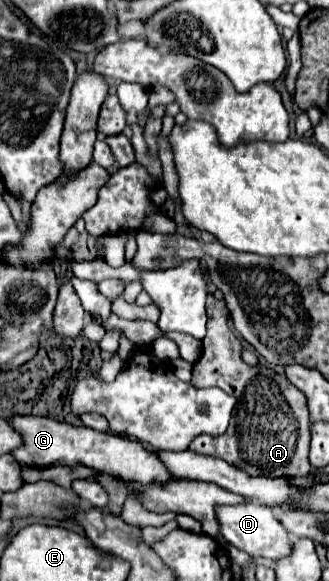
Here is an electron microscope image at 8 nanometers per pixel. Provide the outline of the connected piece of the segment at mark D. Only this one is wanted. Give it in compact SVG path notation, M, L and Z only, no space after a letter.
M245 502L245 504L235 504L235 506L215 506L217 512L217 522L219 522L219 532L221 536L235 548L261 558L283 558L289 552L289 542L291 536L289 532L277 524L277 518L273 514L273 510L269 510L267 506L255 504L255 502Z

